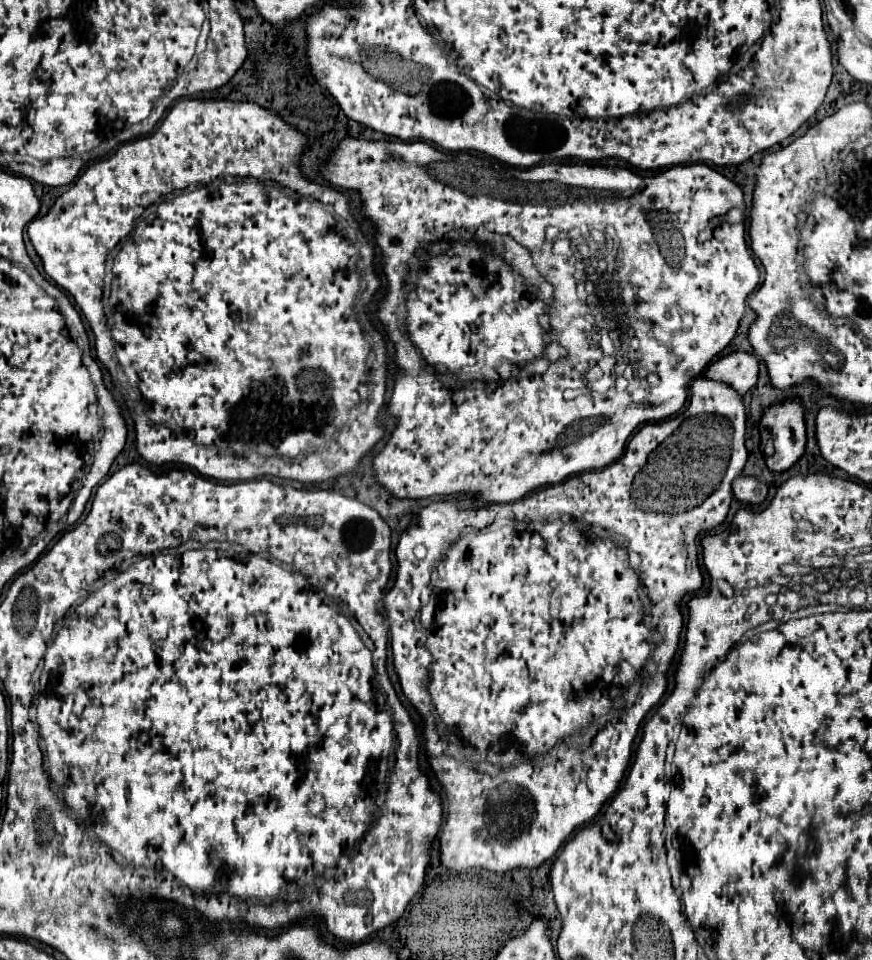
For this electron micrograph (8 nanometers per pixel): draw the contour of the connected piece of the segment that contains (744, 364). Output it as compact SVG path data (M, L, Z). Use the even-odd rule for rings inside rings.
M734 351L714 361L704 375L730 383L744 395L758 381L758 367L760 367L760 361L754 353Z

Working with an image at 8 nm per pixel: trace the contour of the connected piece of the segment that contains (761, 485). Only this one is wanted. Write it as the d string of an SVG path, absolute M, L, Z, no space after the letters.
M746 475L736 477L732 483L732 489L736 499L740 499L744 505L750 505L750 507L762 503L768 495L768 485L762 479L746 477Z

